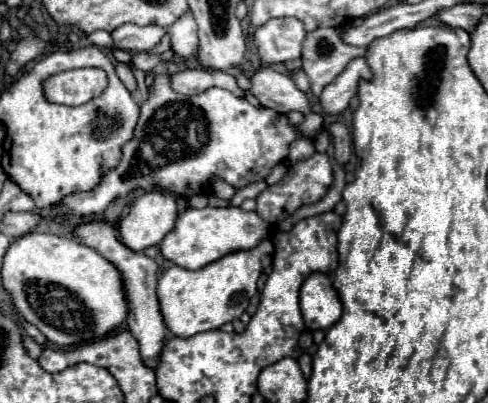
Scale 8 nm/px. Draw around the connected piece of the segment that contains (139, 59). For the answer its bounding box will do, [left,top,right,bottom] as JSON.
[133,51,173,71]

